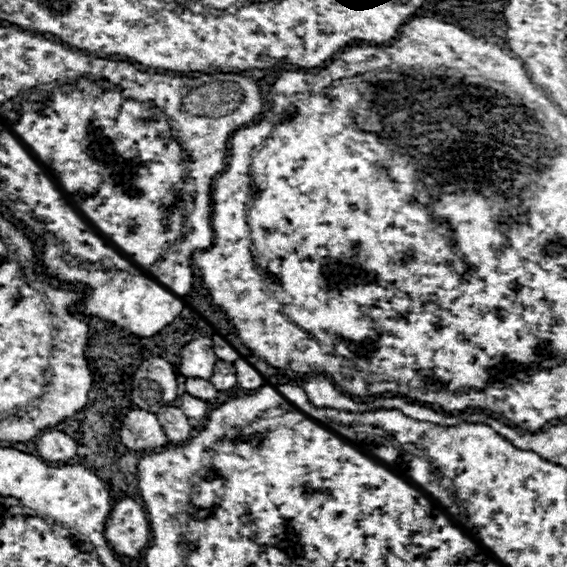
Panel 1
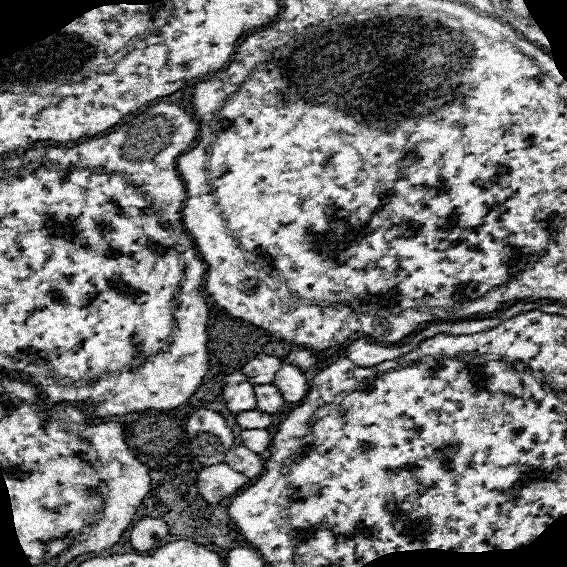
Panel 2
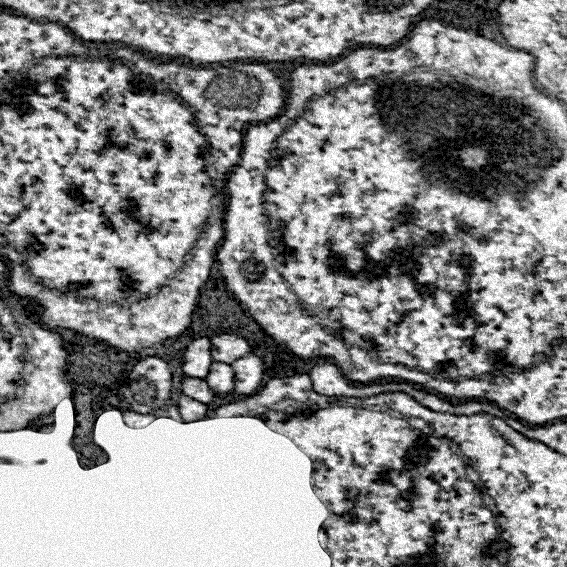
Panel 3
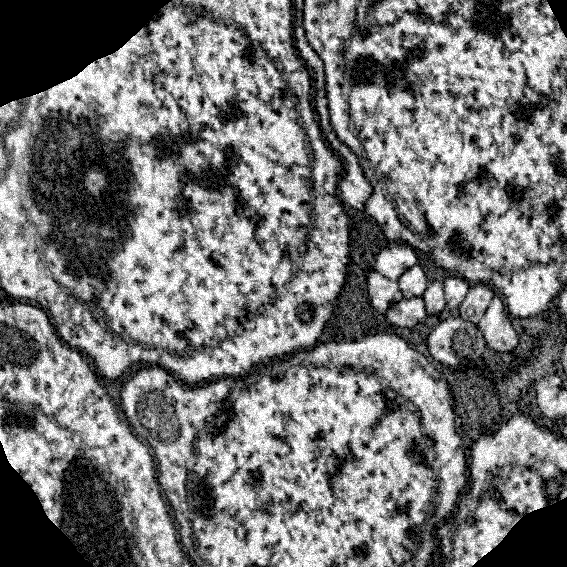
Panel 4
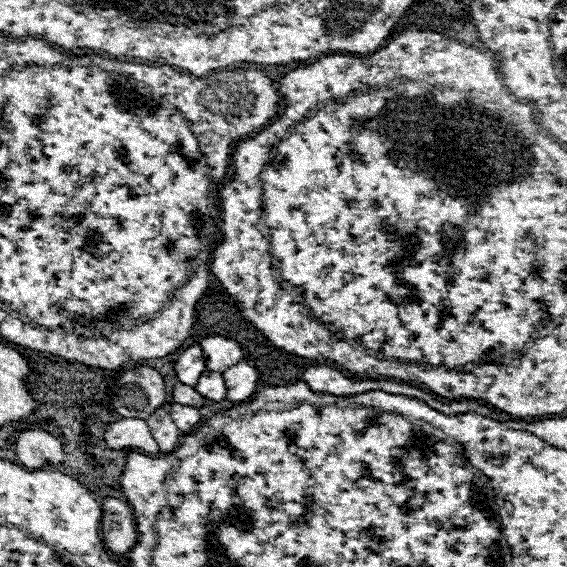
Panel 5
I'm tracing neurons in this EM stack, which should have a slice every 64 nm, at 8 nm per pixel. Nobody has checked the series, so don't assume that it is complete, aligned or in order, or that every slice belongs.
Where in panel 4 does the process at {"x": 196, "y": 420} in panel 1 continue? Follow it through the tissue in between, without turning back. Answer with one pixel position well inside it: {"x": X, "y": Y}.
{"x": 456, "y": 288}

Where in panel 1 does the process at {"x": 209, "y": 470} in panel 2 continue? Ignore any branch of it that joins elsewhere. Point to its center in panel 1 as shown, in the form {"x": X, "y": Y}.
{"x": 141, "y": 430}

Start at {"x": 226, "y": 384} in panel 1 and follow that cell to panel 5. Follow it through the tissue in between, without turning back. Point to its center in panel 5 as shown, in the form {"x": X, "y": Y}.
{"x": 212, "y": 385}

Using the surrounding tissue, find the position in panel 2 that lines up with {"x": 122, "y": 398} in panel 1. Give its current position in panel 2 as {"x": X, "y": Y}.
{"x": 188, "y": 465}

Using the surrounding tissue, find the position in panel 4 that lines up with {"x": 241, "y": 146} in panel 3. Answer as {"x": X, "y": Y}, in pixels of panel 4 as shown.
{"x": 207, "y": 386}

